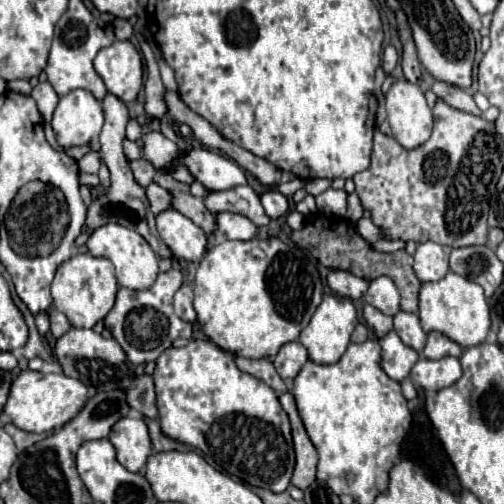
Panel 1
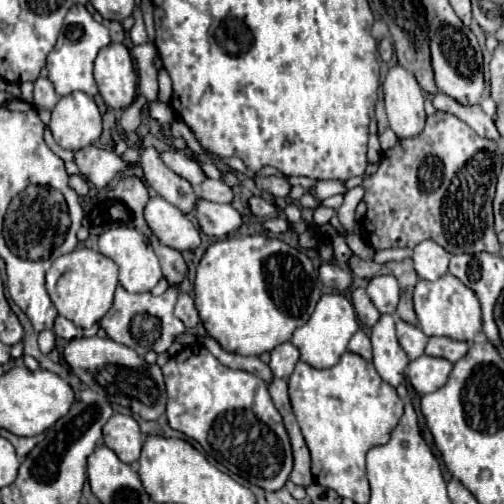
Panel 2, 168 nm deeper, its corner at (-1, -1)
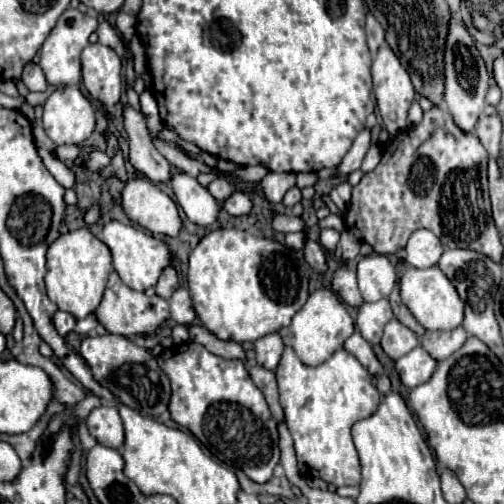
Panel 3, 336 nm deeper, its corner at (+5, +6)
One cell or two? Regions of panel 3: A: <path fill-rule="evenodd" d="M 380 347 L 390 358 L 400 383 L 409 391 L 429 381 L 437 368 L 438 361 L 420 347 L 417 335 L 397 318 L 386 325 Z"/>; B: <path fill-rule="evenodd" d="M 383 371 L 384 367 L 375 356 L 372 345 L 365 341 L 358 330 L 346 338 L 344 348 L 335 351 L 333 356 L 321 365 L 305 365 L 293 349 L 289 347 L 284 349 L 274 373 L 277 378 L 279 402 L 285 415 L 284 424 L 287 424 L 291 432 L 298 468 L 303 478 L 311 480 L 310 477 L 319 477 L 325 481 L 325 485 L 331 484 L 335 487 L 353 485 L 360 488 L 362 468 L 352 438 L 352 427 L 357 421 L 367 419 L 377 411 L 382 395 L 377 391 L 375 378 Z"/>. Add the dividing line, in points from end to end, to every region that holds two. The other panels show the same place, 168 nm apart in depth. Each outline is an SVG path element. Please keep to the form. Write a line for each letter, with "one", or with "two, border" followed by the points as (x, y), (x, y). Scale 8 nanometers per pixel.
A: two, border (419, 346), (415, 346), (392, 363)
B: two, border (343, 348), (348, 350), (375, 377)

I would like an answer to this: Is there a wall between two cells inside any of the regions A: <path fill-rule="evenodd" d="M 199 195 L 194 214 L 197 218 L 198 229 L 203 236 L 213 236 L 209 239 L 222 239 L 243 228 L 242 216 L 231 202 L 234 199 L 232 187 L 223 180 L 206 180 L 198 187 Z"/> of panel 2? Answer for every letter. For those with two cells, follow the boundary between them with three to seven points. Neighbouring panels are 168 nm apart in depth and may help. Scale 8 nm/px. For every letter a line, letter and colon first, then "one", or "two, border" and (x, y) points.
A: two, border (199, 196), (211, 201), (230, 203)

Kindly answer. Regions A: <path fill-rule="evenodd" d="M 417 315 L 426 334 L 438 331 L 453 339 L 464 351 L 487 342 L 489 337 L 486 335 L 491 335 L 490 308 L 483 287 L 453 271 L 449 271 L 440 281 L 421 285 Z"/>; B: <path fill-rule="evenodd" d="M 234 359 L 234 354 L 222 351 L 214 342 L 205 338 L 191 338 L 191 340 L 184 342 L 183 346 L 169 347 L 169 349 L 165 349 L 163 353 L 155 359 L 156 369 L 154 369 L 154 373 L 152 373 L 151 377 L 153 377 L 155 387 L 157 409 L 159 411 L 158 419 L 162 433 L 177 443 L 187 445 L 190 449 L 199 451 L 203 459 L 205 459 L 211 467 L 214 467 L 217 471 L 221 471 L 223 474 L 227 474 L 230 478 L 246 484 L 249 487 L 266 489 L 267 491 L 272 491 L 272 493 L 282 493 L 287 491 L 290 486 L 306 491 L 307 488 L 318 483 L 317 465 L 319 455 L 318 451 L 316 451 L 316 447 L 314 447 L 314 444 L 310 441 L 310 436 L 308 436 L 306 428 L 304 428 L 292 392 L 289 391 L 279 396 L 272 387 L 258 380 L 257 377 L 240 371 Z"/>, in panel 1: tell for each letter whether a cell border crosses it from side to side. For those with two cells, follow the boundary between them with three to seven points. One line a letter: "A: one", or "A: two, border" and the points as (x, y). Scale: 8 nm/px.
A: one
B: two, border (279, 396), (281, 408), (290, 423), (295, 459), (290, 478), (291, 485)

